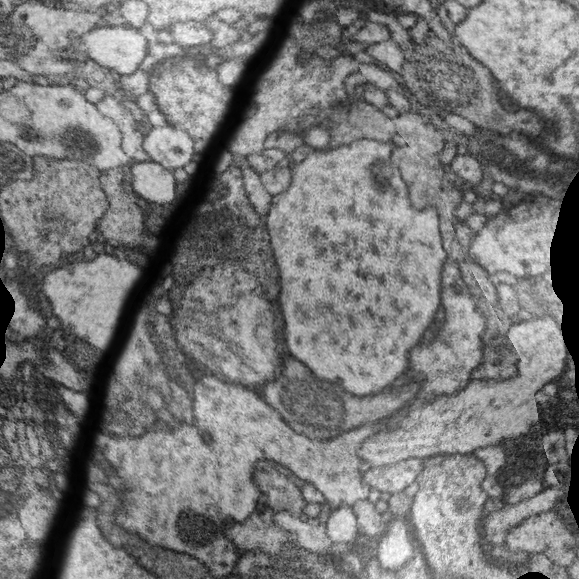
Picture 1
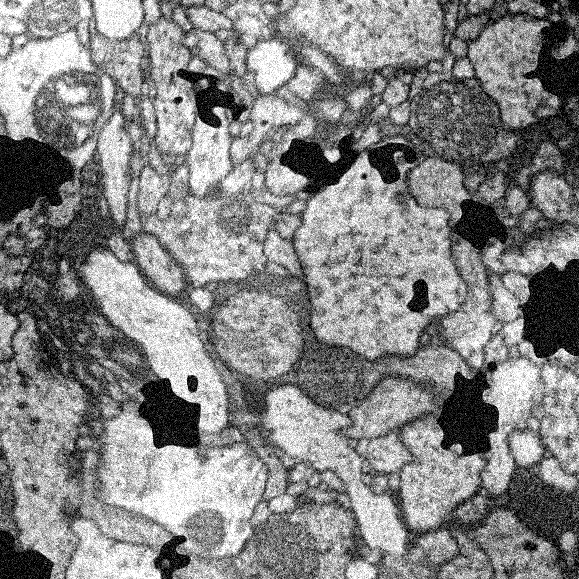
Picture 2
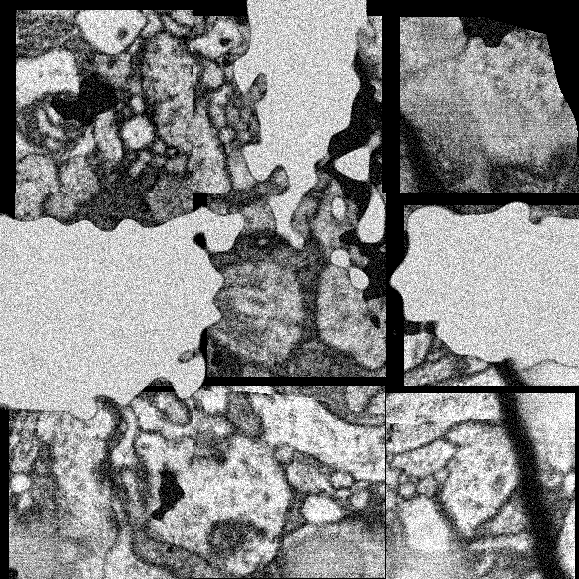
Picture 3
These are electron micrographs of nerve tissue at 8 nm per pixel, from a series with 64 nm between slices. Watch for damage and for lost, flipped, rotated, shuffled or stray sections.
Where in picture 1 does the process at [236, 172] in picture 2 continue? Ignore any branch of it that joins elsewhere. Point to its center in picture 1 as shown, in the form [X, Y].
[293, 98]

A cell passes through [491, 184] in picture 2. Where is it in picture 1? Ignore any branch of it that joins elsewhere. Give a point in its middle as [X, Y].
[467, 166]

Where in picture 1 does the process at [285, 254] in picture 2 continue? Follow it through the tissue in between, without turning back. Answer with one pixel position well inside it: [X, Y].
[262, 203]

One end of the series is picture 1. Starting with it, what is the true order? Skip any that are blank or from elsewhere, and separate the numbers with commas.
1, 3, 2

